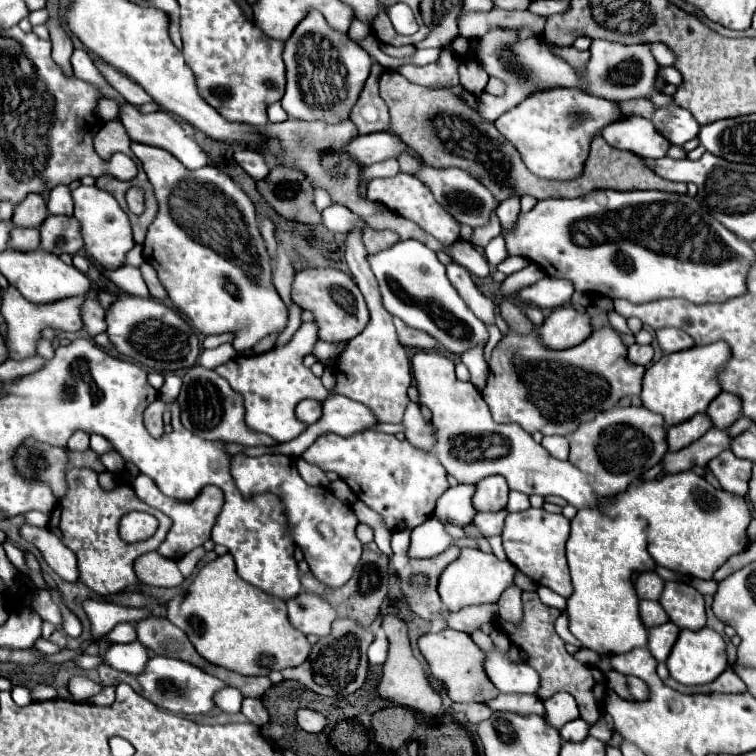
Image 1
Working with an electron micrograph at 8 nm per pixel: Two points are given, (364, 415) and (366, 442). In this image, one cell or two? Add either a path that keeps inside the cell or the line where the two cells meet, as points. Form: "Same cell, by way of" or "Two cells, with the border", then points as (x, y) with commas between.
Two cells, with the border (301, 456), (323, 433), (336, 433), (343, 437), (350, 437), (351, 435), (361, 434), (374, 429)

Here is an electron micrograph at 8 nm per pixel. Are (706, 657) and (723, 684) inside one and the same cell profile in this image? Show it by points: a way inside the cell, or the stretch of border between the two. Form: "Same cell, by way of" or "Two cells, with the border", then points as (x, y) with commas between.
Two cells, with the border (683, 685), (706, 685), (707, 683), (711, 683), (711, 681), (714, 681), (719, 675), (721, 675), (721, 673), (724, 673), (730, 667)

